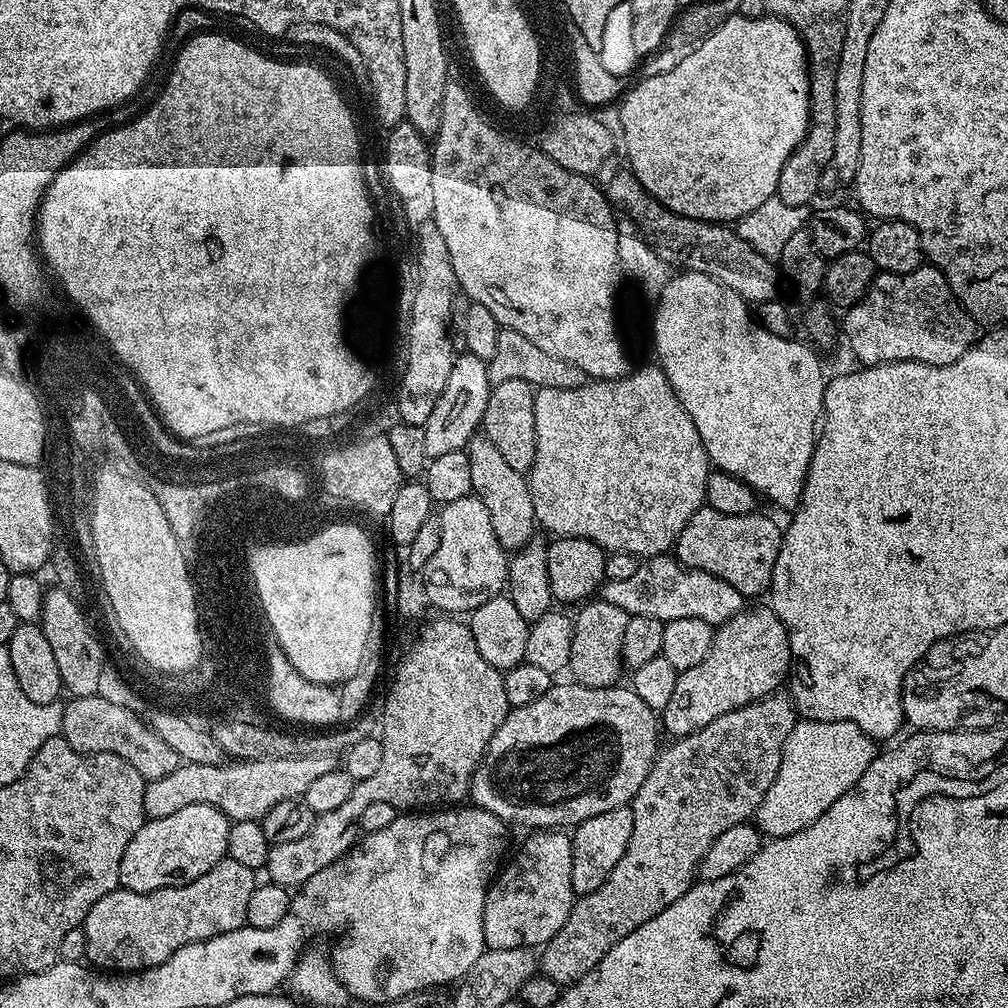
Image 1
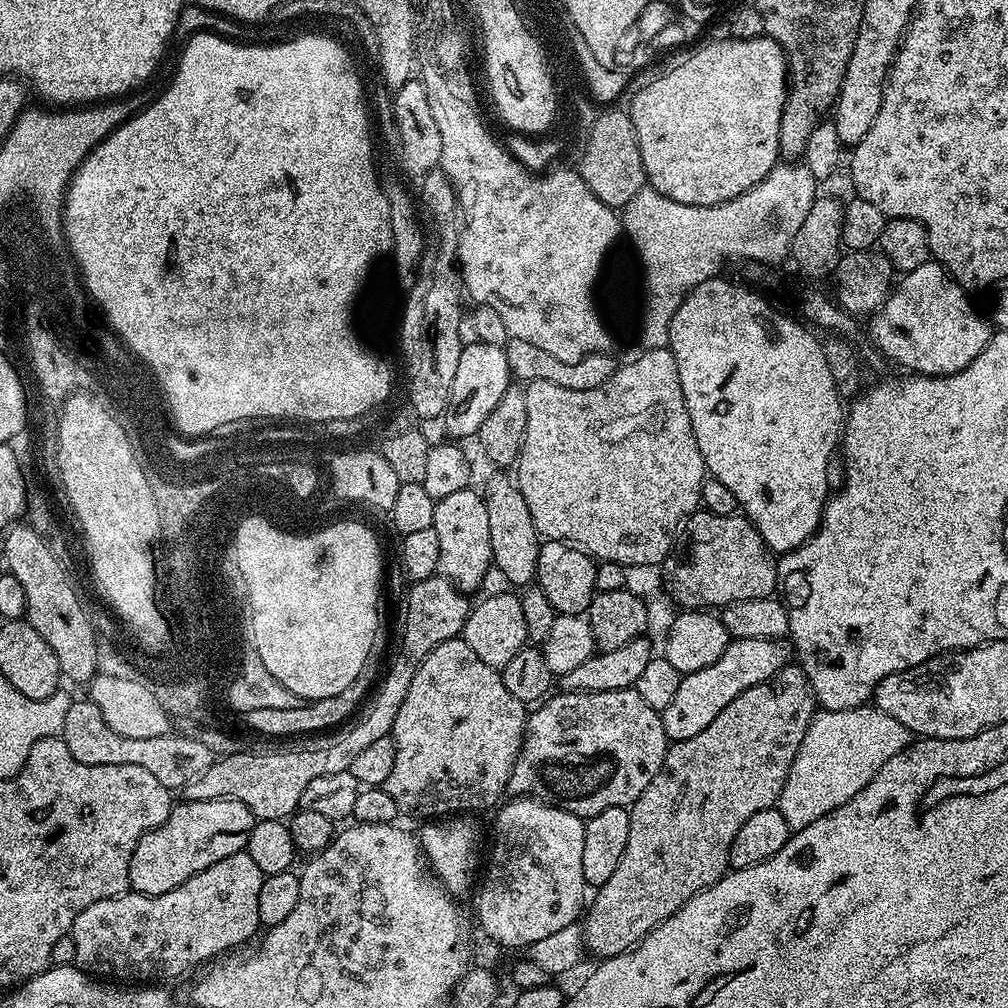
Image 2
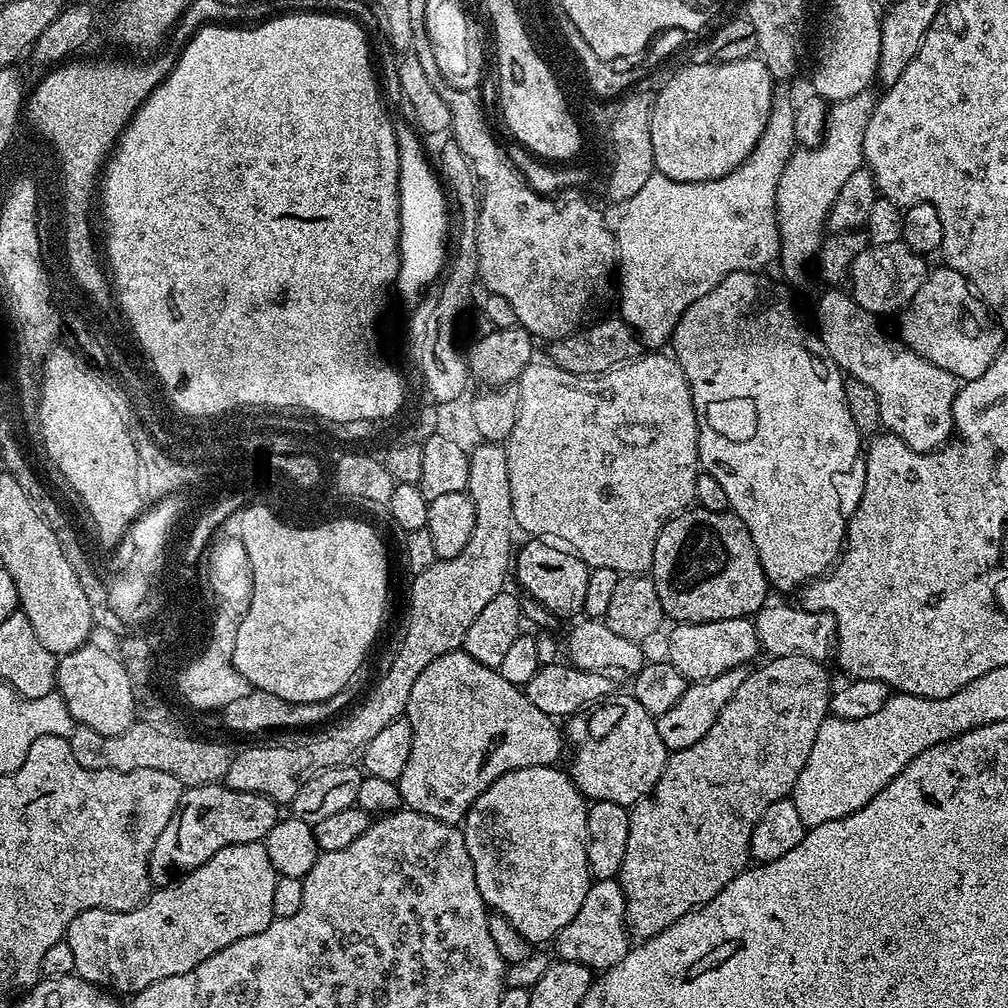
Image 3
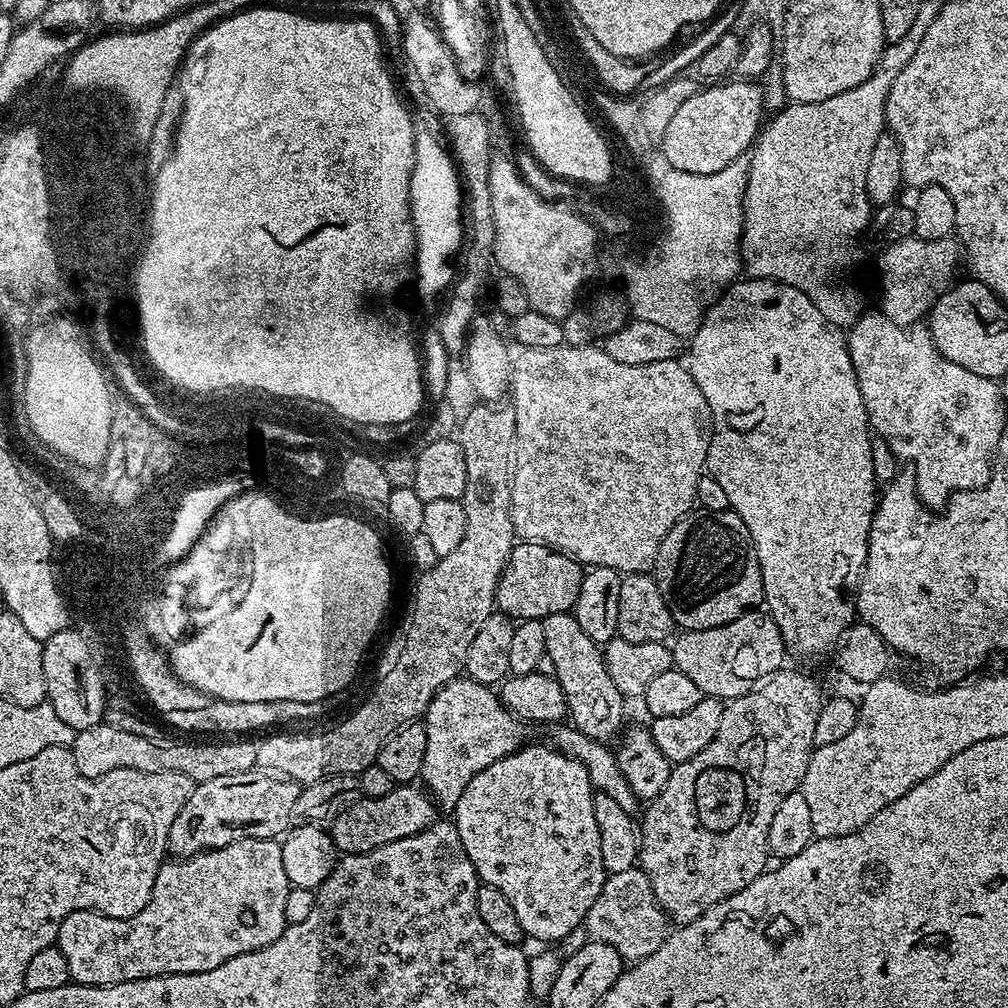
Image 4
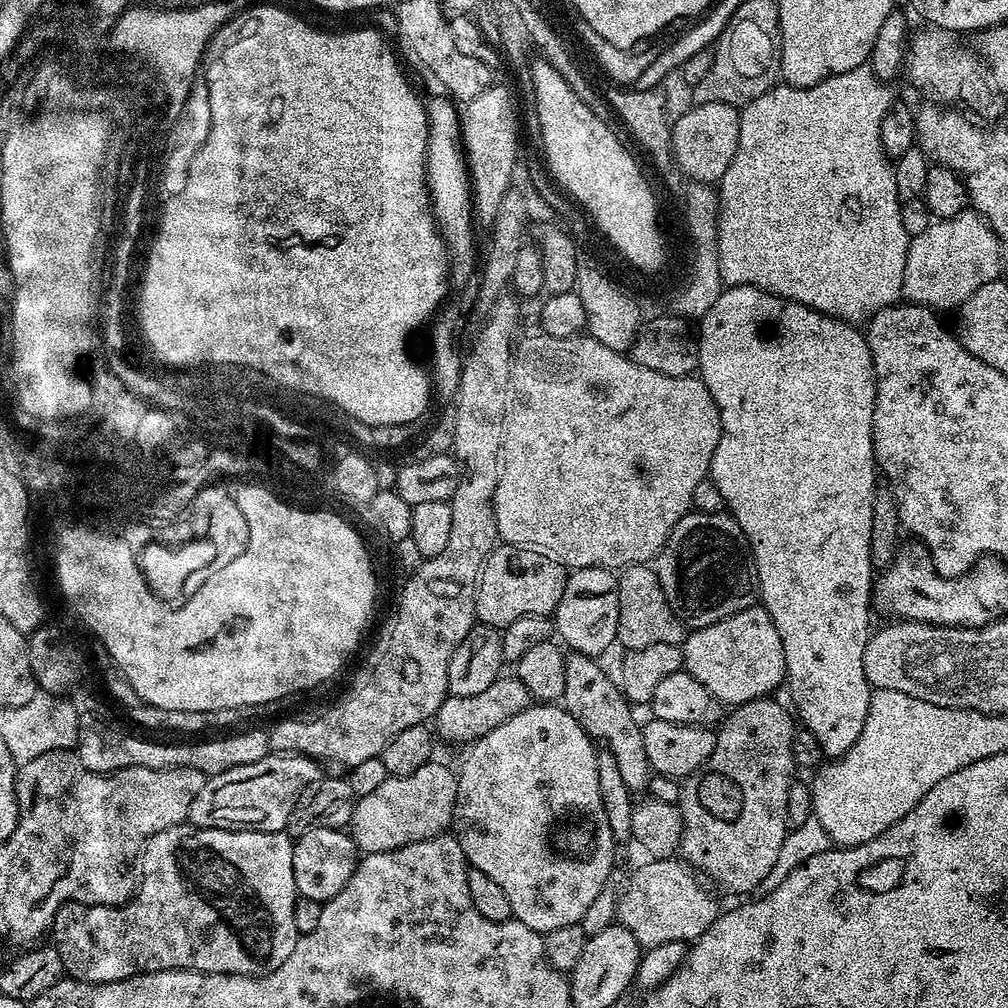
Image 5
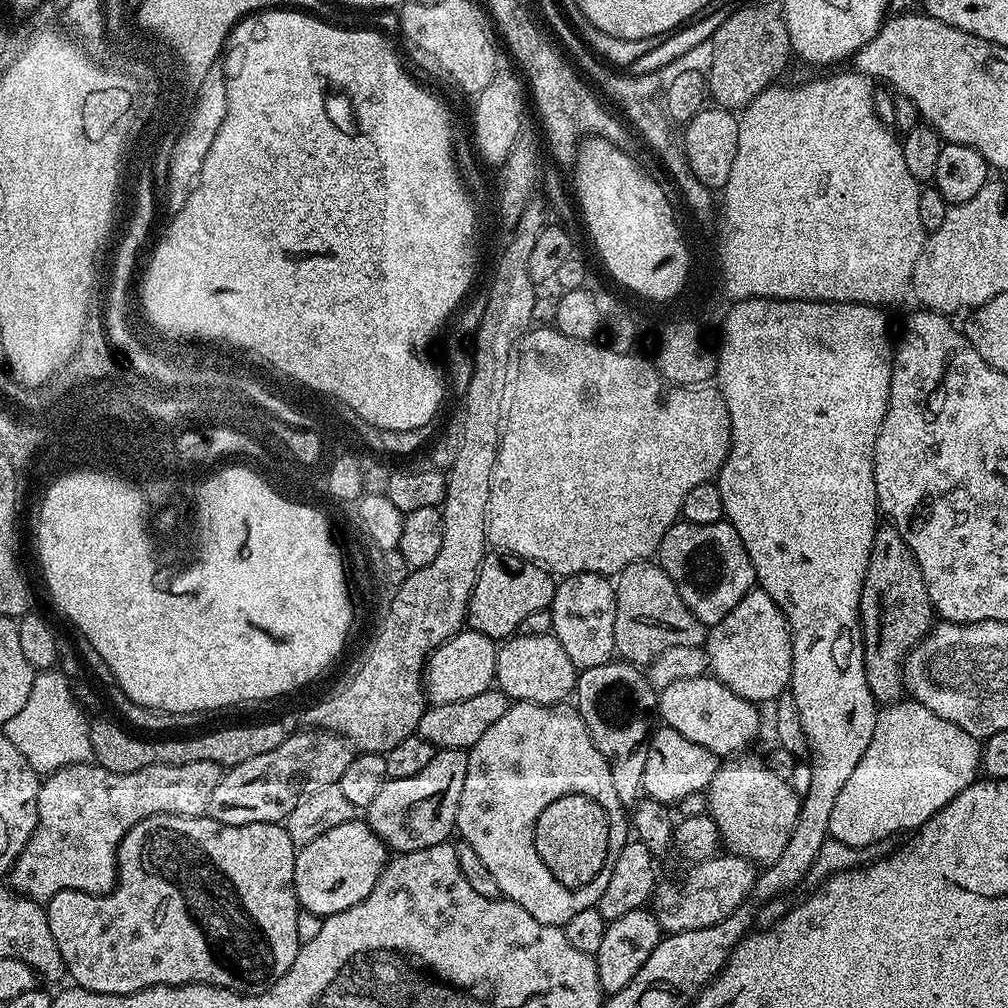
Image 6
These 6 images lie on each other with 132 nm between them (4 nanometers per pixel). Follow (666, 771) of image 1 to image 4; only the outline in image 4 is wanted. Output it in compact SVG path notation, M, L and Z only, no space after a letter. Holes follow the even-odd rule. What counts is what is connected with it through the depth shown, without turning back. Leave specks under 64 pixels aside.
M791 666L781 668L773 676L751 688L746 694L735 696L733 700L725 703L722 726L718 726L718 734L714 734L714 742L710 742L710 746L706 746L706 750L694 754L694 758L675 765L670 778L666 778L666 786L662 786L659 794L643 809L644 821L641 819L638 824L640 833L638 866L648 875L648 881L654 890L654 898L659 902L660 909L668 915L668 919L673 925L688 924L694 918L706 914L706 910L710 910L710 906L730 898L730 894L738 894L738 890L750 886L750 882L754 882L754 878L758 878L769 867L770 821L774 819L774 814L778 811L782 798L786 794L797 791L804 780L806 766L812 757L813 748L816 747L814 725L818 722L818 714L822 710L825 699L825 693L820 693L820 684L814 677L807 676L806 673L799 672L798 669L791 668Z

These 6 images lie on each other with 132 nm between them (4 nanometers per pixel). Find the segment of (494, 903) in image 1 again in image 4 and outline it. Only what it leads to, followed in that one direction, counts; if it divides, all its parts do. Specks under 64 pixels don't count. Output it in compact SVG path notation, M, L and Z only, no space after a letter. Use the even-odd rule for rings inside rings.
M547 743L531 744L494 762L494 766L486 766L486 770L462 790L462 798L458 798L458 806L454 809L458 838L462 838L466 854L470 854L477 877L506 894L518 914L518 922L525 926L580 926L590 906L594 906L594 898L602 894L606 879L598 822L594 819L594 789L590 774L582 762L565 752Z

